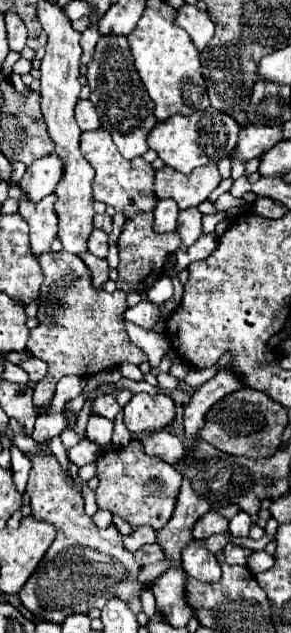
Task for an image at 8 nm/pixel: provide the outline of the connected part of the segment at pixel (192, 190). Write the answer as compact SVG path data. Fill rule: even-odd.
M216 163L202 165L194 169L190 175L178 173L172 167L162 167L156 171L154 179L154 191L158 199L172 199L178 203L180 211L188 207L197 207L208 199L218 185L222 177L218 173Z

